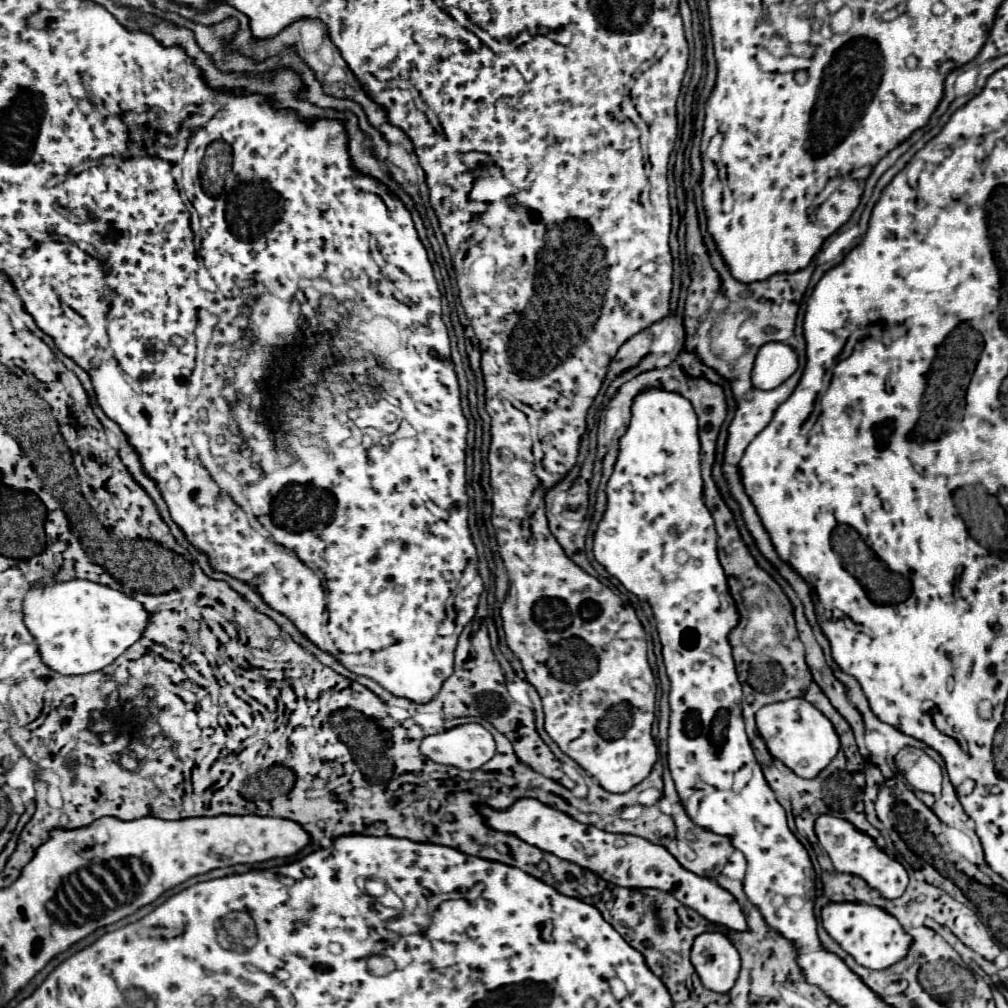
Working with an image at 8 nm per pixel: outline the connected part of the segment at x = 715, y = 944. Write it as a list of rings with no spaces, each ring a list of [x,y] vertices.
[[[702,933],[694,939],[690,961],[706,989],[726,993],[740,971],[740,957],[722,933]]]

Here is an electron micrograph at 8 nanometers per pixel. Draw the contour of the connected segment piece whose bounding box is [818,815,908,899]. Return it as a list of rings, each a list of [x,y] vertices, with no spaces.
[[[820,815],[818,817],[818,841],[834,861],[834,869],[842,873],[852,873],[862,877],[872,889],[880,891],[886,899],[900,897],[908,887],[908,873],[906,869],[892,857],[888,857],[872,837],[858,831],[854,825],[850,825],[846,819],[832,817],[832,815]]]

